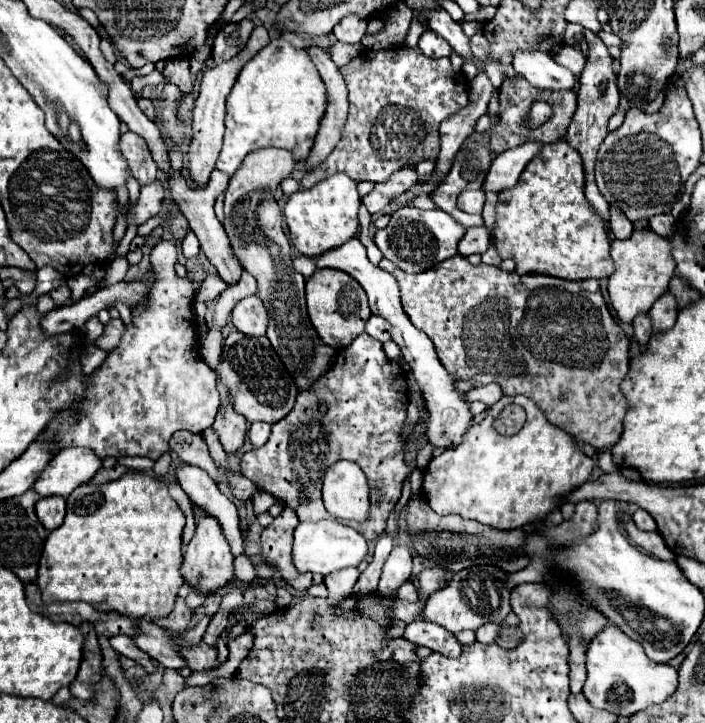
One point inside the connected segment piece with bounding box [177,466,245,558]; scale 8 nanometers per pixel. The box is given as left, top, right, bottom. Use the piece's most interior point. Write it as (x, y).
(203, 492)

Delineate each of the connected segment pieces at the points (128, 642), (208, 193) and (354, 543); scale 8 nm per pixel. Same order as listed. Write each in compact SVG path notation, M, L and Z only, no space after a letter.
M125 634L115 636L115 638L113 638L113 648L115 648L119 654L123 654L123 656L127 656L127 658L135 660L135 662L137 662L137 664L141 664L143 668L145 668L145 664L149 662L147 652L139 650L139 648L135 646L135 642L133 642L133 638L131 638L131 636L125 636Z
M213 170L213 178L211 178L211 182L207 182L207 186L203 186L203 188L191 190L191 188L187 188L185 180L183 180L181 176L177 176L175 180L169 180L169 190L171 190L171 196L173 196L175 204L177 204L177 206L181 208L181 212L185 214L185 218L187 218L187 222L189 222L191 230L193 230L193 232L195 232L195 236L199 238L201 250L205 252L205 256L209 258L209 262L217 268L219 276L221 276L225 282L235 284L235 282L239 280L239 276L241 276L243 268L241 268L239 260L231 254L231 248L229 248L229 238L227 238L227 234L225 234L225 230L223 230L221 222L217 220L215 212L213 212L215 198L217 198L221 192L225 192L227 182L229 182L229 178L227 178L227 176L223 176L223 172Z
M319 520L319 522L301 522L295 528L293 540L293 564L299 572L319 572L323 576L359 566L367 556L367 538L351 526L345 526L337 520Z

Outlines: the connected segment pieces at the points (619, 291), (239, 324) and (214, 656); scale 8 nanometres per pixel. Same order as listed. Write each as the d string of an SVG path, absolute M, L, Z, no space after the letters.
M633 230L631 238L613 240L611 242L611 258L615 262L615 272L609 276L609 284L607 284L609 300L611 300L611 306L615 308L619 320L625 324L631 324L637 314L647 314L651 310L651 306L655 304L655 300L661 298L663 294L667 294L667 286L669 286L669 280L675 270L675 260L671 260L667 238L657 236L653 230Z
M257 294L243 298L233 308L233 324L239 332L247 336L265 336L269 326L269 314Z
M205 642L197 646L179 646L183 658L187 658L191 670L213 670L219 668L219 652L215 646L209 646Z

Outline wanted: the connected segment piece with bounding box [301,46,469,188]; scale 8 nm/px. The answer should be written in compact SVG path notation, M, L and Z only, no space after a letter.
M419 48L363 50L339 70L349 90L349 116L341 140L327 160L305 172L303 188L311 188L335 172L347 172L357 182L385 182L405 166L437 158L439 124L469 104L469 82L463 72L455 72L449 58L427 58Z

